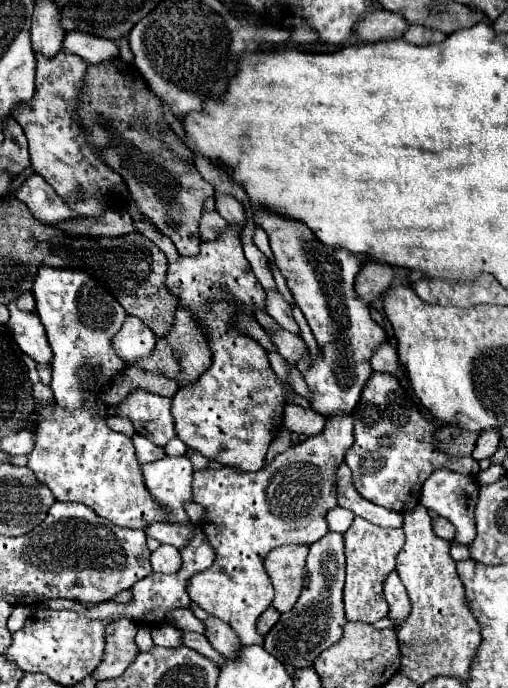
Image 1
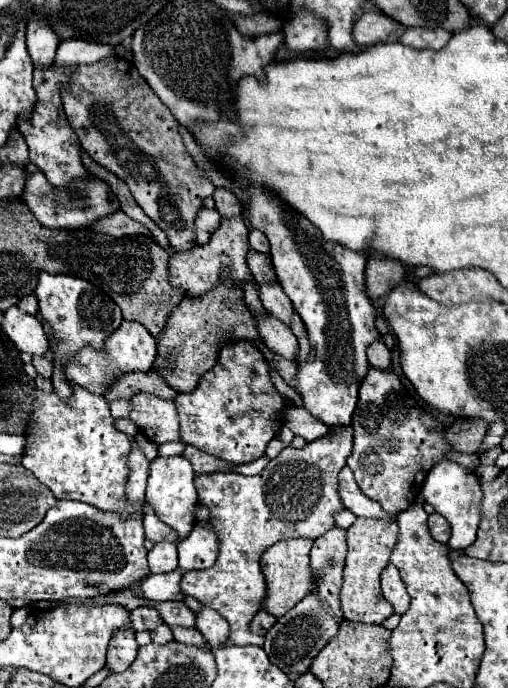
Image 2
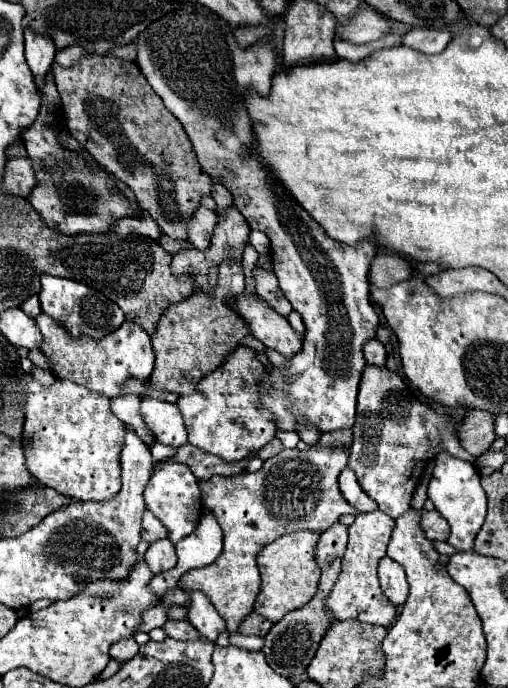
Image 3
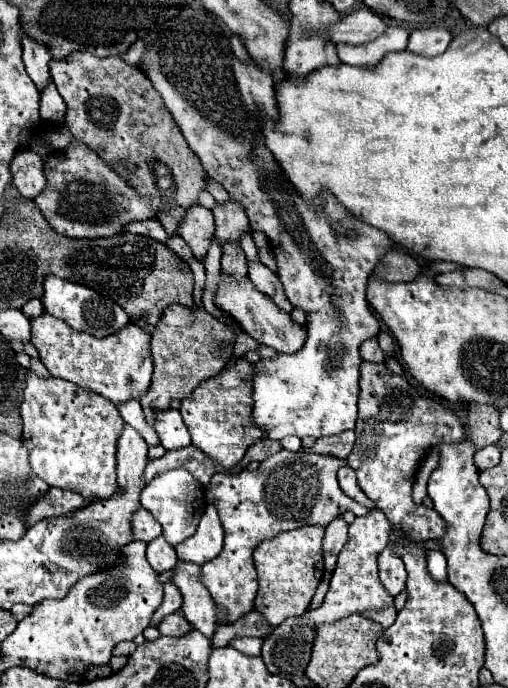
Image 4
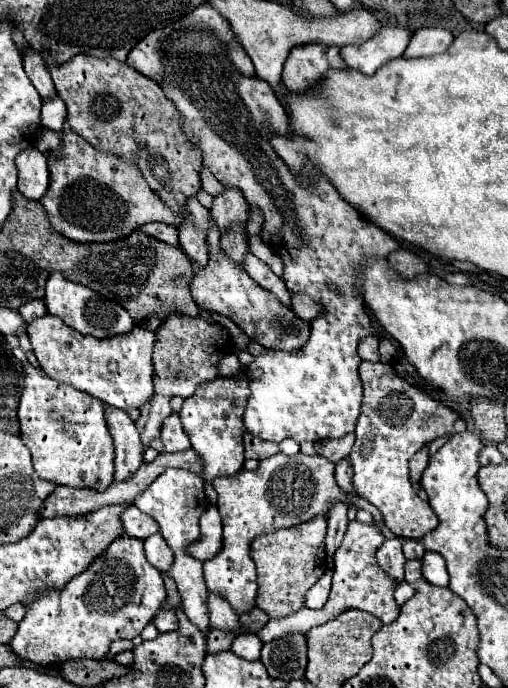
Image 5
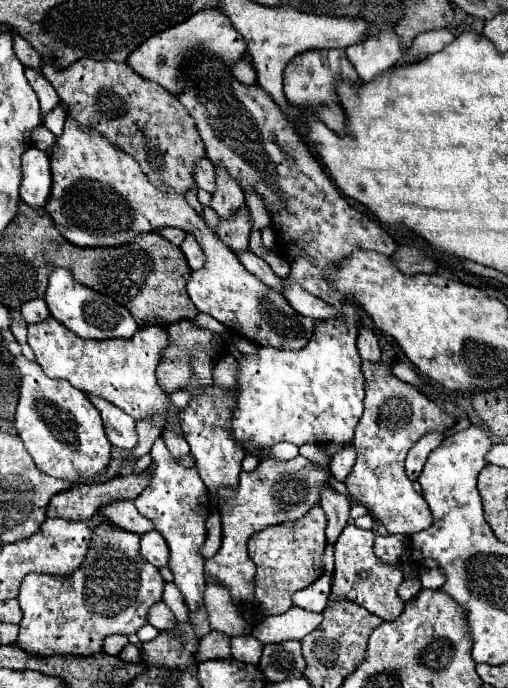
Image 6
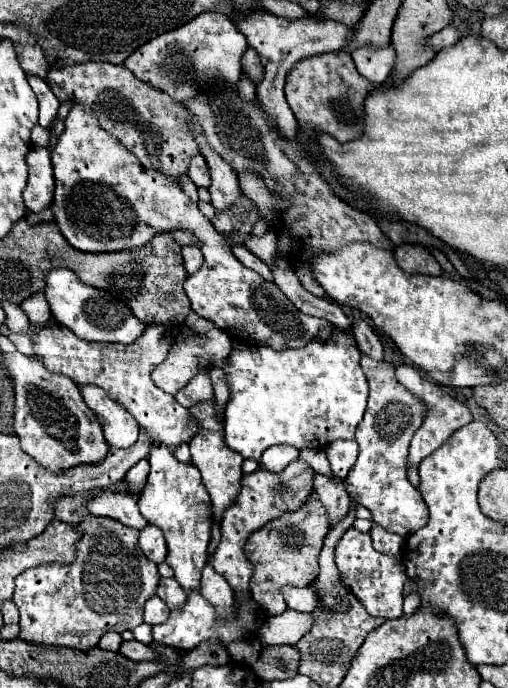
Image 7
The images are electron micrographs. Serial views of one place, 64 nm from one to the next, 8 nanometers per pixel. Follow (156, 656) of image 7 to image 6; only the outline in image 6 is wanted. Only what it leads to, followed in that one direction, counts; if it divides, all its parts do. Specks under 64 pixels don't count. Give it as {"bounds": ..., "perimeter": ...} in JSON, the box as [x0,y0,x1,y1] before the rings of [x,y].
{"bounds":[120,644,142,662],"perimeter":[[[128,644],[128,646],[122,648],[120,658],[128,660],[128,662],[142,662],[142,650],[140,650],[138,644]]]}

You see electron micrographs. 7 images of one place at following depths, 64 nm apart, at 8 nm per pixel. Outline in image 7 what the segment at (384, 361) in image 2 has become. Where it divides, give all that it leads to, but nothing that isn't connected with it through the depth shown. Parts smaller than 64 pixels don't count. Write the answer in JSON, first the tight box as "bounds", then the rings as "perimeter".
{"bounds":[352,320,382,360],"perimeter":[[[354,320],[352,334],[354,334],[354,340],[356,340],[360,352],[364,352],[376,360],[382,358],[382,344],[366,320]]]}

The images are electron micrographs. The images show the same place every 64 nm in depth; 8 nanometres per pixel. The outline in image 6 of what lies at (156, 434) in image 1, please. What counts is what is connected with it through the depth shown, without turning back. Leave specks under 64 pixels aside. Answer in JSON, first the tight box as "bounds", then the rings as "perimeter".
{"bounds":[162,436,190,458],"perimeter":[[[162,436],[162,438],[164,438],[164,442],[166,442],[166,446],[174,458],[182,458],[184,454],[190,454],[186,440],[176,440],[174,436]]]}

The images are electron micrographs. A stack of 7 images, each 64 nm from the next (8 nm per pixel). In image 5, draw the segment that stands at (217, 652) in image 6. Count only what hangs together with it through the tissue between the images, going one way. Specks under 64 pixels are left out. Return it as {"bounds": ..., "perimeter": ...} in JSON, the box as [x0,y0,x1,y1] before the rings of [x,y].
{"bounds":[206,630,238,654],"perimeter":[[[210,630],[206,634],[206,654],[218,654],[230,650],[232,640],[238,636],[238,632],[220,632],[220,630]]]}

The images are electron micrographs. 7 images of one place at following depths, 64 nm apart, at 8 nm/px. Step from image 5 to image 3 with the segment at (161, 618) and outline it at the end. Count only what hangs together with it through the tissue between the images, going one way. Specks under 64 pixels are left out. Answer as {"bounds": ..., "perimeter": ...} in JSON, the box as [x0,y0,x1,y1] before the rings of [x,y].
{"bounds":[162,620,200,640],"perimeter":[[[166,620],[162,630],[170,638],[176,638],[176,640],[192,640],[192,638],[200,636],[200,632],[196,632],[196,628],[192,628],[192,624],[188,620]]]}

